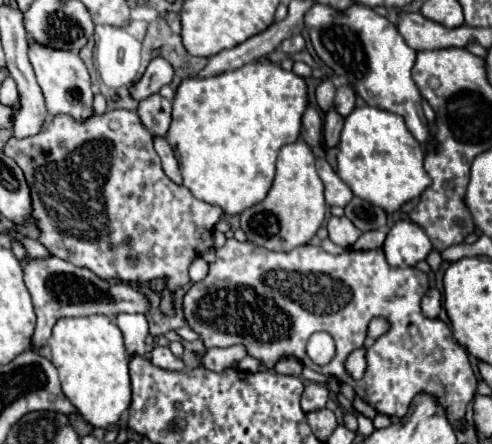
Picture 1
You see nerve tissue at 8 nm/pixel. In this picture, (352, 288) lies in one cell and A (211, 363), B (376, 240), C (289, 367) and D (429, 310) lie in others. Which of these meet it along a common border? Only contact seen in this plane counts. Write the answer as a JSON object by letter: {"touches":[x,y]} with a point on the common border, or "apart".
{"A":{"touches":[231,345]},"B":{"touches":[366,249]},"C":{"touches":[288,355]},"D":{"touches":[421,308]}}

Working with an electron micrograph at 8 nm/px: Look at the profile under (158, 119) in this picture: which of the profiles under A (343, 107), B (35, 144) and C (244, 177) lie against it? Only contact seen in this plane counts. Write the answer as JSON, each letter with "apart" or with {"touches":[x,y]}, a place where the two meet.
{"A":"apart","B":{"touches":[143,122]},"C":{"touches":[171,111]}}

